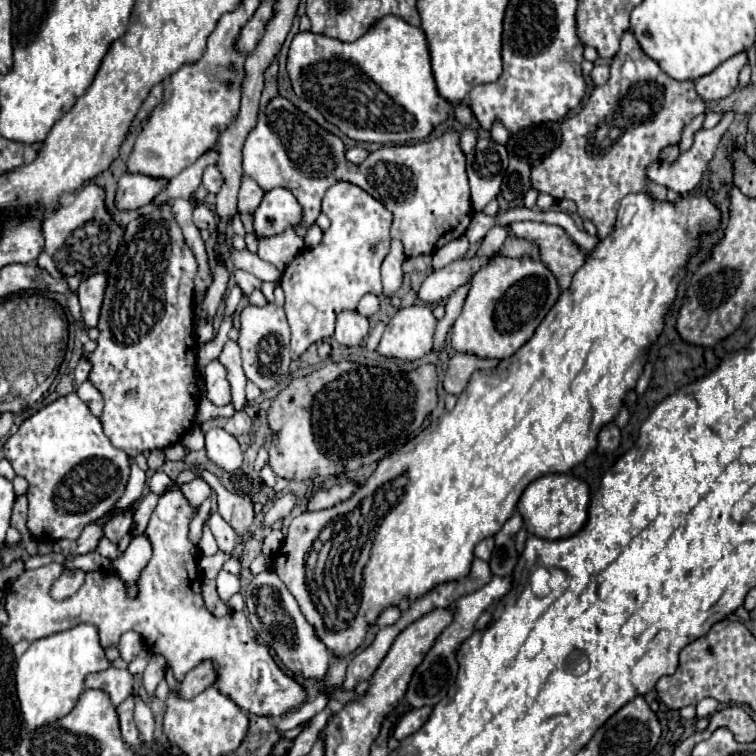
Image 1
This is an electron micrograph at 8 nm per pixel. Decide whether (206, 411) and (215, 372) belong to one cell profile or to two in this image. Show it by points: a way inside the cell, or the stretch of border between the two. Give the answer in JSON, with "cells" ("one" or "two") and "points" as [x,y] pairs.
{"cells":"two","points":[[204,393],[211,400],[211,403],[214,403],[216,406],[225,406],[226,404],[231,403]]}

